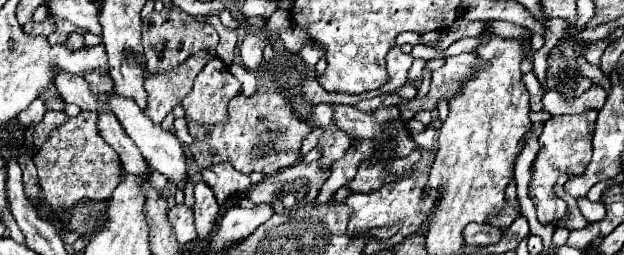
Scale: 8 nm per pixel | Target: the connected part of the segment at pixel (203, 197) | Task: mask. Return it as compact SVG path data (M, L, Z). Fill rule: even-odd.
M203 181L195 183L195 205L193 205L193 213L195 213L195 227L197 227L197 239L205 239L213 225L215 219L219 215L219 205L217 199L211 191L211 187Z

